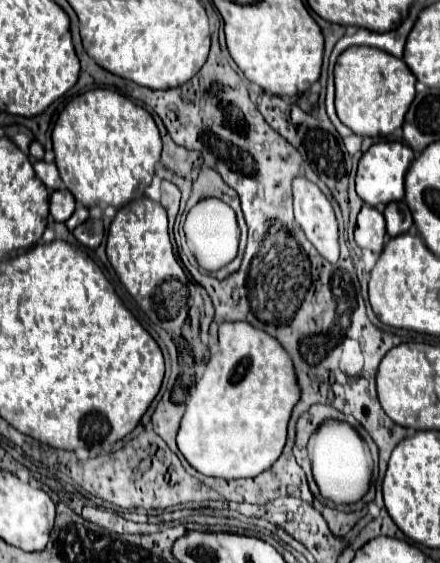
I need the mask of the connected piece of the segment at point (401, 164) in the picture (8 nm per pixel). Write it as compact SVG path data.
M378 142L372 144L370 150L360 158L358 174L356 174L356 192L366 204L388 204L404 198L404 176L414 160L412 148L402 142Z

